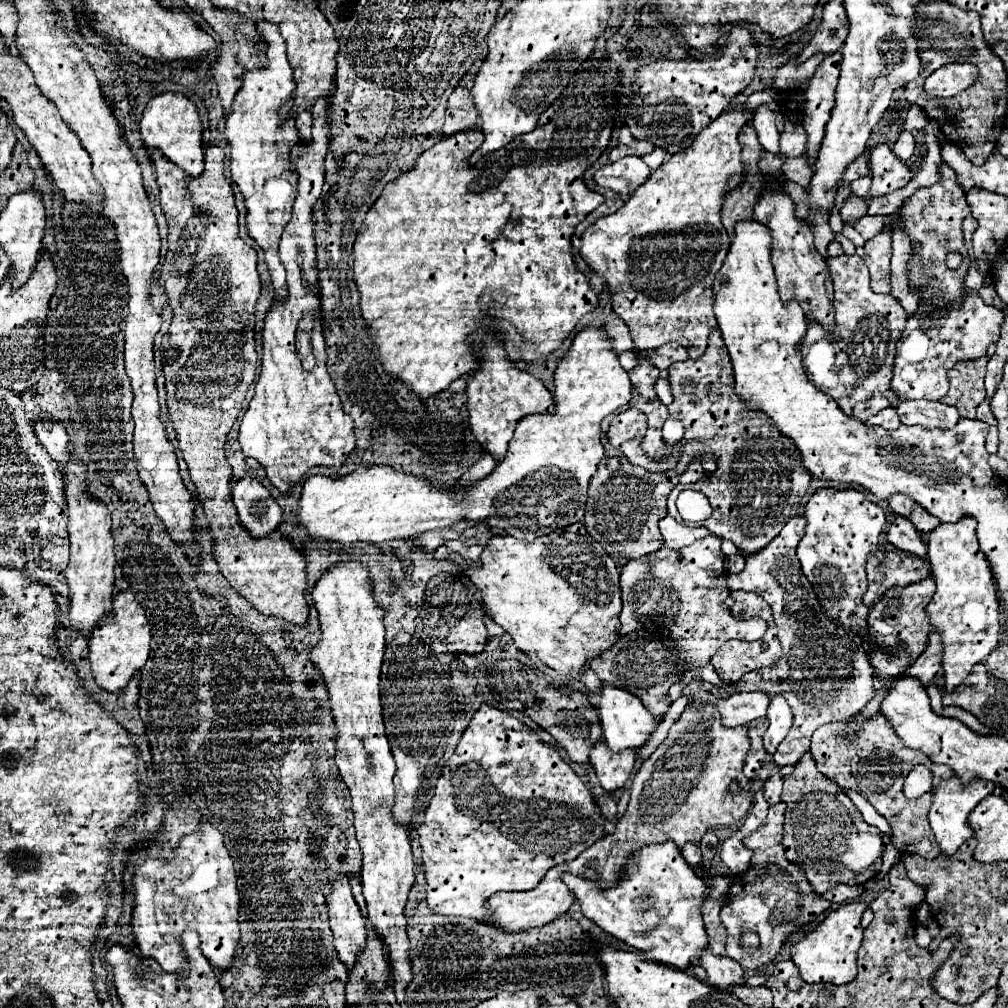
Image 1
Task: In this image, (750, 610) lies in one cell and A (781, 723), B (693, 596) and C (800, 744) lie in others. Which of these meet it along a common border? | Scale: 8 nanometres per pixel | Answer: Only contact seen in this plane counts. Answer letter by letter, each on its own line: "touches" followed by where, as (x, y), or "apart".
A: apart
B: touches (749, 619)
C: touches (763, 600)

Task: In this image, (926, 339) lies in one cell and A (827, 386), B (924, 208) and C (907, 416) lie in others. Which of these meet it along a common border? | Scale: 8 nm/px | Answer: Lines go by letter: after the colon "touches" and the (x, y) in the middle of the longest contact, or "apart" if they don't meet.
A: touches (894, 362)
B: touches (945, 307)
C: touches (919, 399)

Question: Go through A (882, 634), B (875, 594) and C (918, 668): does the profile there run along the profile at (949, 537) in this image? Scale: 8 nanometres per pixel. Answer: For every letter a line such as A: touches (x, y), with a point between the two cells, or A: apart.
A: touches (929, 603)
B: touches (929, 566)
C: touches (942, 648)

